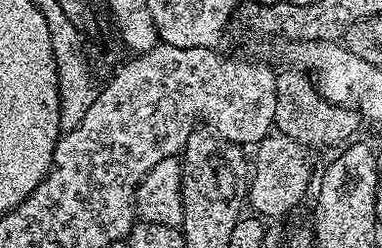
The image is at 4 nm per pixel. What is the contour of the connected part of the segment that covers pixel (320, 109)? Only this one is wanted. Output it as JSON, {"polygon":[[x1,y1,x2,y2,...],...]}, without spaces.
{"polygon":[[299,67,277,74,277,111,274,112,274,128,284,137,289,137,304,147,311,145,335,145,348,142,363,125,358,109,329,104,313,90,310,76]]}

